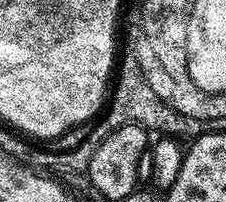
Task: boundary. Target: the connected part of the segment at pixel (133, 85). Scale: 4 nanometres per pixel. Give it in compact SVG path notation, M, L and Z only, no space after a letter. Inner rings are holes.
M119 66L115 74L115 85L112 87L111 97L108 99L104 114L96 123L98 126L86 133L79 146L74 150L55 152L50 155L49 161L53 164L60 164L62 169L67 168L76 172L84 171L88 167L91 156L95 156L102 140L111 136L111 132L115 132L115 128L123 128L124 126L144 126L146 131L158 130L156 132L158 135L178 140L198 138L207 130L206 123L195 120L195 116L183 116L183 112L175 112L175 108L171 108L163 100L159 100L159 96L155 96L155 92L151 92L151 84L145 86L145 82L141 82L141 74L137 74L137 66ZM104 114L105 119L103 119Z

